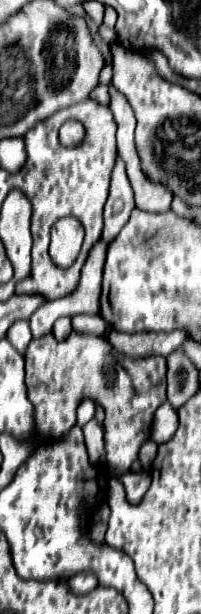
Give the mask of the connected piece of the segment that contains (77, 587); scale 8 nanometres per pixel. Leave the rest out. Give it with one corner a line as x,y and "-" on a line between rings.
82,572
82,574
68,578
68,588
74,594
86,594
96,588
96,580
94,580
94,576
90,576
90,572

